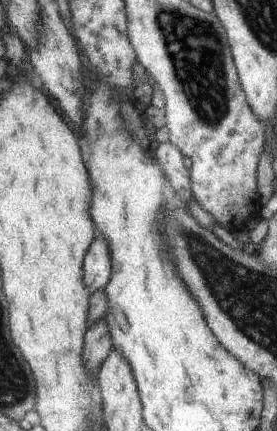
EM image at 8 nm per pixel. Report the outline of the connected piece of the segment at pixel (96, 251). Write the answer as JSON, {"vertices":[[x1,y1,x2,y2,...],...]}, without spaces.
{"vertices":[[98,233,90,244,84,260,84,284,90,295,96,290,105,288,112,276,112,258,106,244,106,238]]}

